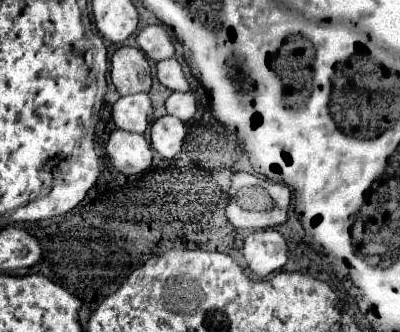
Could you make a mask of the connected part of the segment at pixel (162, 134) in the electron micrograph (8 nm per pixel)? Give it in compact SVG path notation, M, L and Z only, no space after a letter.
M162 116L158 120L154 120L152 128L150 128L150 144L152 148L166 160L174 158L186 138L186 126L180 118L176 116Z

